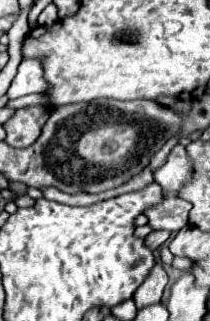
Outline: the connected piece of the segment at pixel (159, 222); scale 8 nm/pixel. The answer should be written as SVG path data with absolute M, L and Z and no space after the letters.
M163 195L161 203L149 207L145 211L145 217L149 219L149 227L151 229L165 229L165 231L179 231L181 227L187 225L187 217L189 217L189 209L191 203L179 199L179 197L171 197L171 195Z

